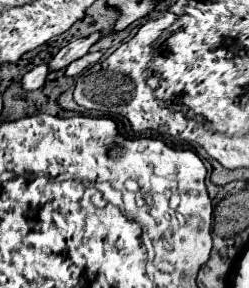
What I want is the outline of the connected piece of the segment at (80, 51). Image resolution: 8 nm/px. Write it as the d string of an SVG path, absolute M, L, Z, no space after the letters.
M99 31L99 33L93 33L93 35L85 37L85 39L75 39L75 41L71 41L69 45L61 47L59 53L49 61L49 69L51 69L51 71L57 71L57 69L67 67L71 61L83 57L83 55L91 49L91 45L95 45L101 37L103 37L103 33Z

